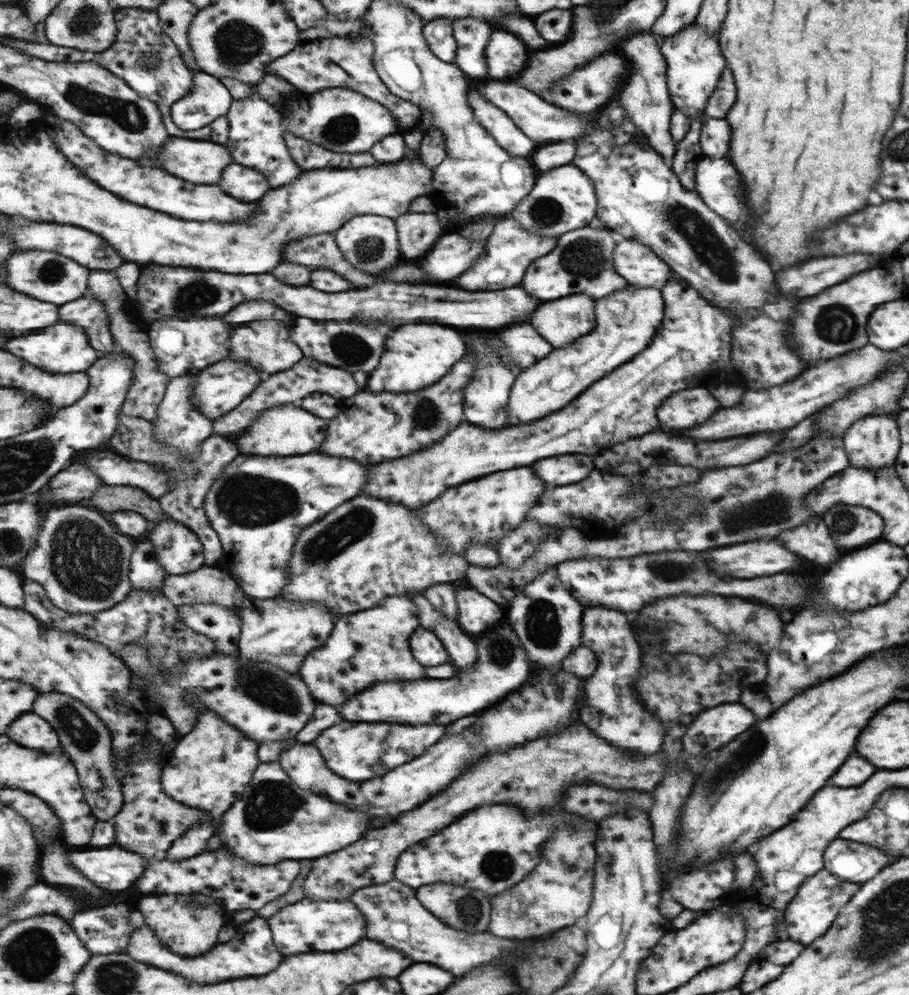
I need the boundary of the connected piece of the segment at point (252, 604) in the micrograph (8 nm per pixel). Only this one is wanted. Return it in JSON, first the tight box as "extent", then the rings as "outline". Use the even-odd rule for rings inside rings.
{"extent":[240,597,337,672],"outline":[[[245,597],[242,608],[242,635],[240,656],[255,664],[270,662],[284,668],[287,672],[298,672],[307,655],[323,646],[336,627],[337,616],[328,604],[320,602],[293,602],[283,598],[255,599]]]}

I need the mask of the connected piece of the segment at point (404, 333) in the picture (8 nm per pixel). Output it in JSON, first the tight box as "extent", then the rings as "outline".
{"extent":[365,324,465,392],"outline":[[[407,324],[407,326],[401,326],[389,340],[387,340],[387,350],[385,350],[385,354],[383,354],[383,360],[381,360],[381,364],[370,374],[368,374],[367,384],[369,384],[369,388],[365,388],[366,390],[373,390],[373,392],[417,392],[422,388],[429,387],[433,383],[436,383],[443,374],[447,374],[449,372],[449,368],[464,356],[465,353],[465,344],[461,342],[461,336],[455,332],[455,330],[451,330],[451,328],[445,328],[445,326],[439,326],[439,324]]]}

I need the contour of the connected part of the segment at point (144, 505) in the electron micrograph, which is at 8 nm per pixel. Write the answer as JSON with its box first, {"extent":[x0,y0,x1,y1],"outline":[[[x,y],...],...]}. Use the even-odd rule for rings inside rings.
{"extent":[91,485,174,525],"outline":[[[105,485],[91,498],[91,504],[97,506],[97,508],[101,508],[101,510],[107,510],[107,512],[111,512],[111,514],[122,510],[140,512],[146,519],[153,522],[154,525],[168,521],[169,519],[174,520],[174,518],[170,518],[168,513],[164,511],[160,499],[151,497],[145,490],[141,490],[141,488]]]}

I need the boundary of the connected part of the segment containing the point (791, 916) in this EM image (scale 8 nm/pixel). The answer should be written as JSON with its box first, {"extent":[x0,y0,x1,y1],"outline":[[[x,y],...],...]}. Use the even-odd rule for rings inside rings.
{"extent":[783,870,860,944],"outline":[[[827,870],[817,871],[817,874],[804,879],[796,896],[784,909],[783,919],[785,920],[787,939],[801,944],[809,944],[811,940],[819,938],[829,928],[829,924],[833,922],[833,918],[841,906],[846,904],[847,900],[857,892],[857,888],[860,888],[860,883],[840,880],[839,877],[829,874]]]}

